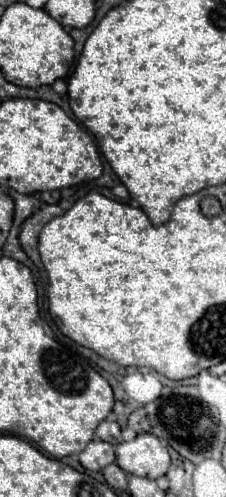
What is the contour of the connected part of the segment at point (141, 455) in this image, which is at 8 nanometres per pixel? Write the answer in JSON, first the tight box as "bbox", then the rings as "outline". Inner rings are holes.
{"bbox":[114,434,170,480],"outline":[[[138,434],[130,442],[120,442],[114,446],[114,452],[116,464],[134,476],[156,480],[158,476],[164,476],[170,466],[166,446],[162,446],[152,434]]]}

